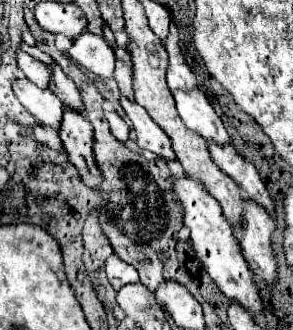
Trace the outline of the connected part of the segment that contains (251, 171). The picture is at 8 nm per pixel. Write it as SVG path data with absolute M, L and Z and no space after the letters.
M209 140L207 148L209 148L209 152L211 152L213 162L215 162L229 178L233 178L233 180L247 192L247 196L249 196L251 200L255 200L257 204L261 204L261 206L273 216L273 214L275 214L275 212L273 212L273 200L271 200L267 188L265 188L265 184L263 184L259 172L255 170L255 166L253 166L249 160L245 160L245 158L233 148L233 144L213 144L213 142Z

